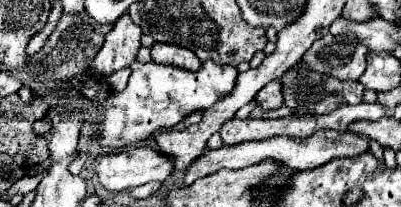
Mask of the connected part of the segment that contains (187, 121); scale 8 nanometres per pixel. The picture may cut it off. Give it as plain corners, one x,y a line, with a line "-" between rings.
204,110
193,112
187,118
185,118
184,120
179,122
174,127
158,129
152,134
152,136
155,137
156,135
158,135
160,133
169,132
169,131
173,131
173,130
174,131
183,131
183,130
187,129
189,126
191,126
192,124
199,122
202,118
203,112
204,112

